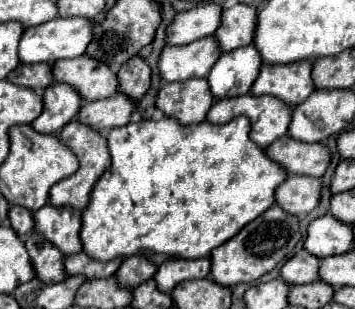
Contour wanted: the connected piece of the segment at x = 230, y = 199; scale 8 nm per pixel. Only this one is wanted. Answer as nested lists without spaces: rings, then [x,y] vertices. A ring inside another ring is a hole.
[[[237,116],[227,124],[181,124],[175,118],[141,120],[111,128],[107,134],[111,168],[93,188],[89,206],[83,212],[83,250],[93,260],[113,260],[117,256],[147,256],[157,266],[169,258],[207,258],[211,250],[233,238],[245,224],[253,222],[275,204],[275,190],[287,178],[281,164],[273,162],[251,138],[251,122]]]

